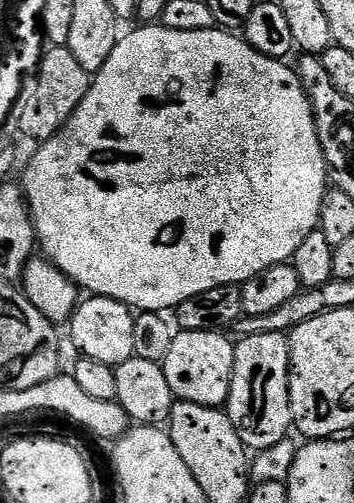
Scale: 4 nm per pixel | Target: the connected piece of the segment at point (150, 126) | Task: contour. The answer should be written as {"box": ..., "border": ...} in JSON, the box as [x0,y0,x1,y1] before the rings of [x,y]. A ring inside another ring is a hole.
{"box":[24,24,328,312],"border":[[[142,24],[139,27],[139,30],[134,30],[131,34],[123,33],[119,37],[117,44],[112,48],[112,56],[108,56],[106,63],[93,75],[90,91],[84,96],[80,108],[76,108],[76,112],[70,117],[66,127],[55,138],[47,138],[39,145],[42,147],[35,152],[34,159],[26,166],[24,189],[26,203],[30,206],[30,217],[34,219],[34,229],[37,241],[40,243],[41,253],[49,258],[54,265],[60,267],[79,288],[100,298],[120,300],[125,306],[138,312],[170,312],[180,304],[184,304],[184,300],[192,300],[192,296],[200,296],[200,292],[208,292],[212,288],[221,286],[241,286],[242,283],[252,280],[252,276],[256,276],[268,268],[289,263],[304,240],[307,240],[309,234],[318,229],[320,208],[328,189],[328,171],[326,157],[318,139],[318,129],[314,123],[314,107],[310,105],[310,97],[306,95],[302,79],[291,67],[290,70],[286,67],[285,61],[264,56],[259,50],[254,50],[245,37],[221,28],[201,30],[200,32],[176,32],[161,24]]]}

